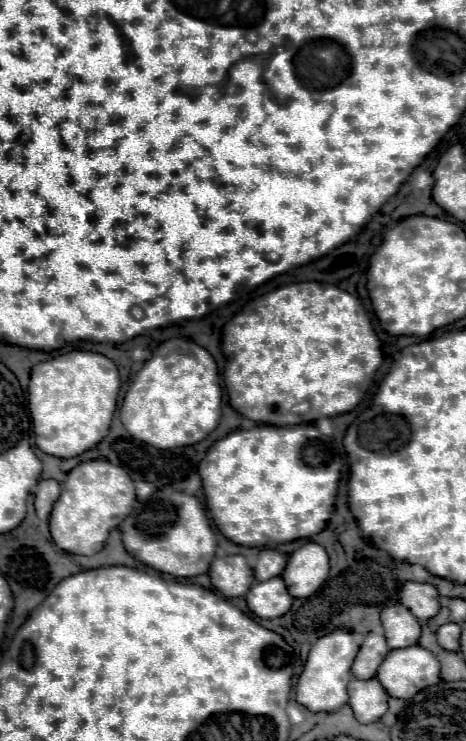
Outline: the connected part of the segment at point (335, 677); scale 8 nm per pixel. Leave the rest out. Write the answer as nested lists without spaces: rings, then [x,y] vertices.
[[[334,629],[332,633],[320,637],[310,653],[308,653],[308,661],[304,665],[302,675],[298,677],[296,683],[296,701],[304,707],[308,707],[310,711],[318,713],[318,711],[336,711],[340,709],[344,703],[348,703],[348,691],[346,685],[352,677],[352,661],[358,653],[358,643],[354,641],[352,631],[348,629]]]

